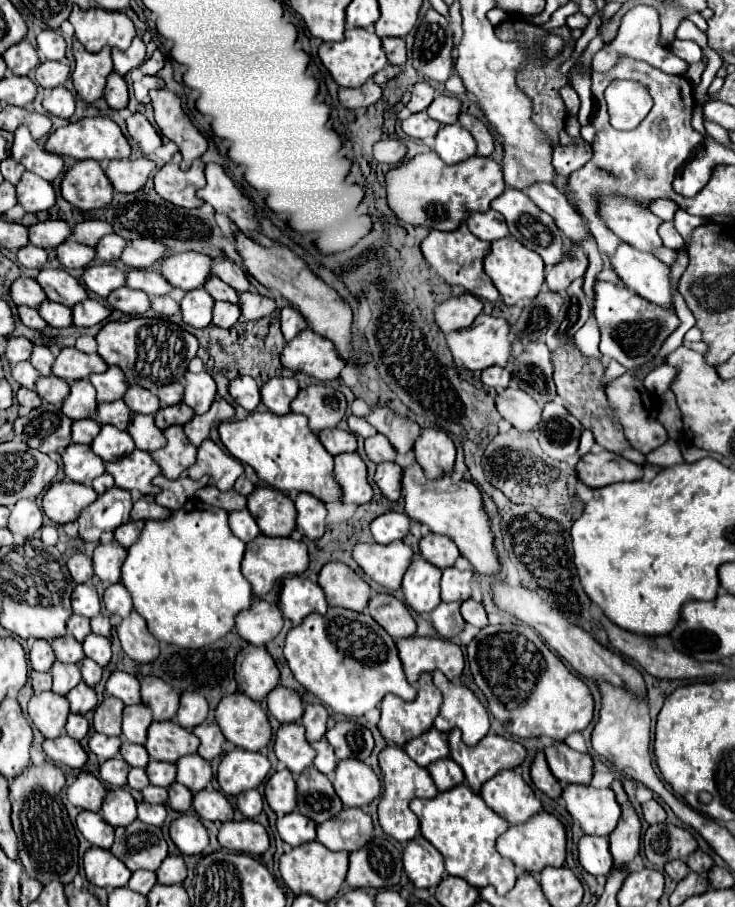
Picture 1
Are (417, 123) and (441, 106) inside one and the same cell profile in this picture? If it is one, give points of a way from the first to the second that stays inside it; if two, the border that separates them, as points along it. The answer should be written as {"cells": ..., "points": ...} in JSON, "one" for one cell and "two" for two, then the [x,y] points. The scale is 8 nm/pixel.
{"cells":"two","points":[[426,110],[427,114],[431,118],[434,118],[437,122],[440,122],[442,125]]}

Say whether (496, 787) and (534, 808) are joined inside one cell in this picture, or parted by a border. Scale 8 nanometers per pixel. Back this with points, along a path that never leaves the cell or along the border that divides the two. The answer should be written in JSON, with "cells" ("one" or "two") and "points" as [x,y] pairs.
{"cells":"one","points":[[516,794]]}

